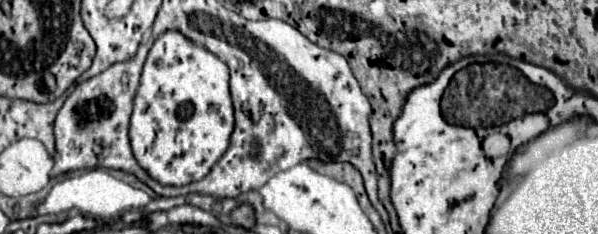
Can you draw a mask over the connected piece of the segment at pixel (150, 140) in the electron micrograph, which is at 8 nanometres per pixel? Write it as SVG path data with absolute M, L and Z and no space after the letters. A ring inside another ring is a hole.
M164 32L154 42L140 76L130 120L130 146L134 158L154 180L164 186L186 186L202 180L228 150L230 136L234 132L234 108L228 80L228 66L206 48L192 44L186 36L180 36L180 32Z

